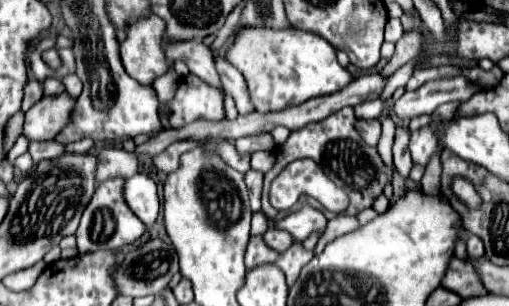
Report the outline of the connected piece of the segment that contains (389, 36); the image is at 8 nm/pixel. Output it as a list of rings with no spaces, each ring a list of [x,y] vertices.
[[[389,18],[384,30],[384,40],[387,42],[397,42],[403,36],[403,26],[399,18]]]

